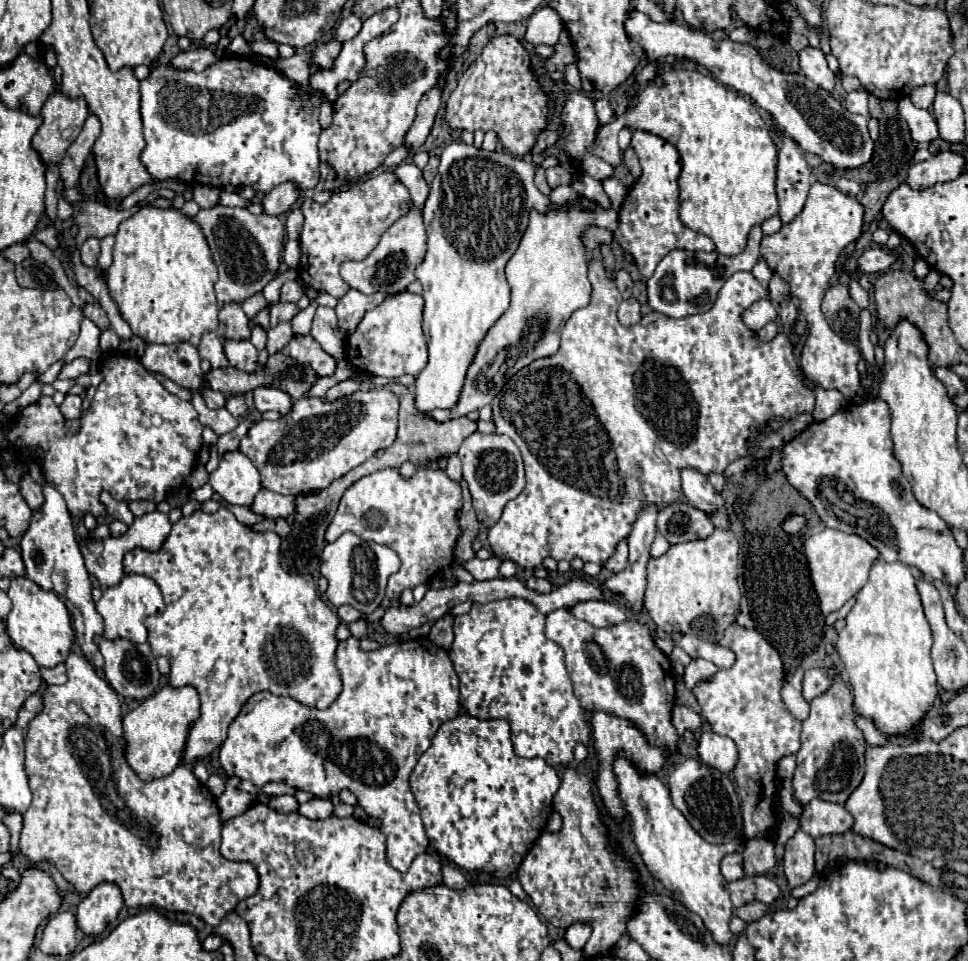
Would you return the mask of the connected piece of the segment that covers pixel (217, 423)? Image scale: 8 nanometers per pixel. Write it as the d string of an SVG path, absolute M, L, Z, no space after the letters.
M192 394L192 406L194 410L198 412L198 420L204 424L204 426L210 426L218 436L234 430L238 426L238 418L234 418L226 408L218 408L218 410L210 410L208 406L204 406L204 400L200 398L200 394Z

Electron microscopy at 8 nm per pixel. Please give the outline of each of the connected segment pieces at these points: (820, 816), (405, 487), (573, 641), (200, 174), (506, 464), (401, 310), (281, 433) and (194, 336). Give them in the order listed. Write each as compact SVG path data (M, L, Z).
M814 798L802 806L798 822L800 830L810 834L812 838L824 834L842 834L852 828L852 816L846 812L842 804L824 802L820 798Z
M386 468L356 480L342 496L340 506L326 530L326 542L334 542L344 532L354 532L392 548L400 556L400 570L388 578L386 598L398 602L404 588L426 584L438 570L454 562L454 546L460 536L456 510L462 508L460 484L452 482L440 468L418 468L412 478L402 478L398 470Z
M560 608L546 616L546 636L566 652L566 670L584 710L602 710L630 720L652 746L666 748L666 754L678 750L680 736L672 726L674 668L670 658L654 644L646 626L636 620L624 620L616 626L596 628L584 620L572 618L570 610Z
M224 58L220 60L216 66L210 66L204 72L192 72L192 70L178 70L172 64L158 64L156 68L150 70L150 76L146 80L140 82L140 94L142 94L142 120L144 120L144 138L146 138L146 148L142 152L142 164L146 166L146 170L156 178L156 180L182 180L188 186L198 186L198 184L208 184L208 186L216 186L216 188L224 188L226 182L232 186L242 186L248 184L254 190L262 190L264 194L268 194L274 186L282 184L282 182L294 182L298 186L298 190L310 190L318 184L320 174L318 174L318 136L320 136L320 122L318 122L318 114L320 114L320 100L312 94L306 94L306 98L298 96L298 92L294 90L294 82L288 80L286 76L282 76L276 68L264 66L264 64L256 64L254 60L246 60L246 58Z
M474 432L460 444L458 458L462 460L462 474L472 494L476 516L484 526L490 528L500 520L506 502L524 490L526 480L520 450L508 436Z
M404 290L368 310L356 332L348 336L348 358L352 366L360 372L384 378L400 378L402 374L418 376L428 362L426 340L422 334L422 308L422 296Z
M372 388L366 392L354 392L350 396L326 402L324 398L300 398L288 414L276 422L258 420L250 426L248 434L240 440L240 452L246 454L258 468L262 486L278 494L308 494L328 488L336 478L344 476L364 460L372 458L378 450L388 448L396 440L398 432L398 396L386 388Z
M140 208L134 216L120 224L114 238L114 262L106 272L106 284L122 318L128 322L136 336L154 344L192 342L194 346L198 346L202 334L216 330L218 304L214 284L218 270L210 256L204 234L200 226L192 222L192 218L174 208Z

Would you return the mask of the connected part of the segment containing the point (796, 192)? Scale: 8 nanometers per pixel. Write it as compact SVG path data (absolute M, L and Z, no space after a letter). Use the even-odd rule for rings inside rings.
M782 134L776 174L778 174L776 192L778 192L778 202L780 202L778 216L782 224L788 224L804 208L808 190L810 190L812 168L808 166L800 146L786 134Z

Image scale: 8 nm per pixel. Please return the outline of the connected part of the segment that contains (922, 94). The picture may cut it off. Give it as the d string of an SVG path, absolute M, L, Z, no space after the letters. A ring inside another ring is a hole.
M924 85L918 88L914 88L910 93L910 98L914 100L914 105L918 108L928 109L932 106L934 98L936 96L935 85Z

